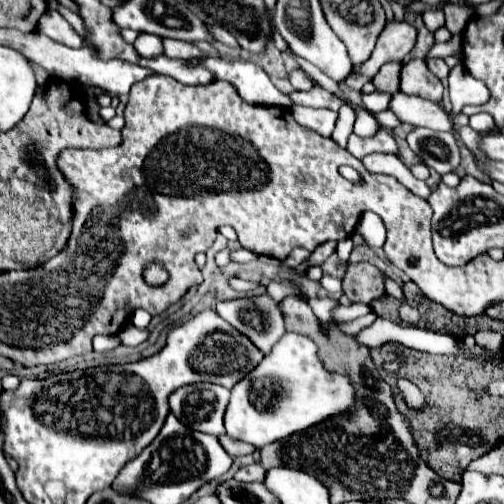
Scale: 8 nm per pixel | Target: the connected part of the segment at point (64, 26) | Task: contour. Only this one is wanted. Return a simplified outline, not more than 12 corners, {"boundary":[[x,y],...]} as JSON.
{"boundary":[[56,10],[46,12],[38,30],[72,48],[84,40]]}

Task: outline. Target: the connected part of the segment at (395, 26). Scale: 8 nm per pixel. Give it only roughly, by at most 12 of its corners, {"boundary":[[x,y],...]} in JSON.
{"boundary":[[388,22],[370,58],[350,72],[374,76],[388,62],[402,62],[416,30]]}

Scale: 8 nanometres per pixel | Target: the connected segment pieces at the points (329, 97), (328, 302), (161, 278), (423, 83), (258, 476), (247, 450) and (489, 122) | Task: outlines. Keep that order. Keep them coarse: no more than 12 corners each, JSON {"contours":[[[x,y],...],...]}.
{"contours":[[[324,88],[312,92],[292,92],[294,104],[312,108],[328,108],[338,112],[344,100]],[[310,298],[314,314],[332,322],[336,302],[332,298]],[[148,266],[146,280],[150,284],[164,284],[166,270]],[[424,60],[402,66],[400,90],[442,106],[442,82]],[[260,464],[238,468],[240,482],[262,482],[266,470]],[[218,436],[218,442],[230,456],[252,454],[256,448],[230,438]],[[490,114],[470,116],[474,130],[492,130],[494,120]]]}

